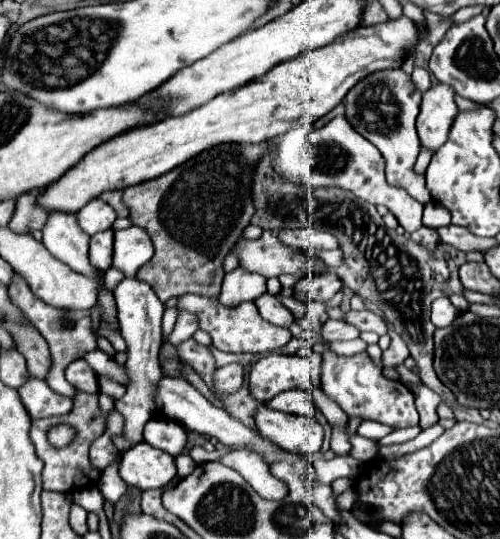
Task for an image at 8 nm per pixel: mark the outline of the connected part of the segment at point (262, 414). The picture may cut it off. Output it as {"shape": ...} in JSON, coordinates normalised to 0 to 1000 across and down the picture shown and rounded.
{"shape":[[[518,751],[514,763],[514,796],[534,811],[546,826],[558,826],[558,833],[574,833],[578,840],[634,840],[646,826],[646,792],[622,777],[622,774],[598,774],[598,770],[574,770],[562,763],[546,763],[530,751]]]}

